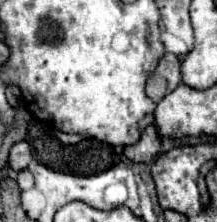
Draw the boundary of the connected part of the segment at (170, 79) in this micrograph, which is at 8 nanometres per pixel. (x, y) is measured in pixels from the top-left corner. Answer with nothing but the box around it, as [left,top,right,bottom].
[147,54,181,102]

